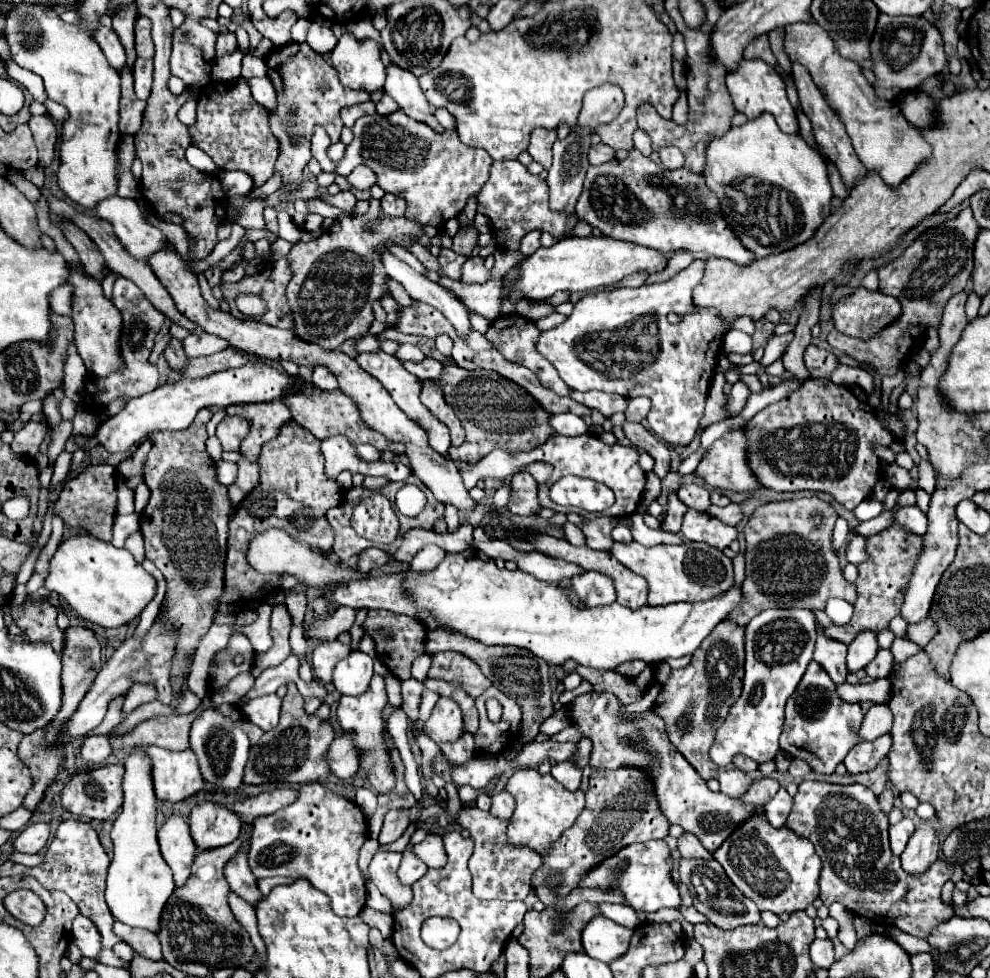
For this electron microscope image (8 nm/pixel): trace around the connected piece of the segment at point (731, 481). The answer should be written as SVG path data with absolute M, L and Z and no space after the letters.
M732 429L724 433L722 439L714 441L712 447L704 453L696 473L694 473L704 485L720 491L732 491L732 493L752 493L756 489L762 489L760 481L756 479L754 471L748 465L748 439L744 435L744 429Z

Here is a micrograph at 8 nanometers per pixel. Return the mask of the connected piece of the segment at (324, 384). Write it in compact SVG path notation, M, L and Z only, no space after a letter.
M316 367L316 369L314 369L314 375L312 375L312 381L314 381L316 387L326 389L326 391L338 389L338 381L336 381L334 373L328 371L326 367Z

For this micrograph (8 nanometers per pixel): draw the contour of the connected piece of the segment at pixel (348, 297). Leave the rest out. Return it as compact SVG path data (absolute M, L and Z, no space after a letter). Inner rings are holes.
M370 197L368 203L370 209L366 215L348 215L334 219L334 223L318 239L308 241L310 247L306 247L306 243L302 241L296 243L290 251L292 279L288 283L286 297L292 309L294 335L298 335L298 339L306 343L318 343L328 351L334 351L348 339L364 335L374 321L372 305L374 301L380 301L388 291L388 273L386 269L382 269L382 261L376 253L378 247L388 249L388 243L396 243L408 249L410 243L418 241L420 245L430 249L430 237L424 233L422 225L406 217L386 219L372 233L368 233L364 225L368 219L374 219L374 215L378 215L380 201ZM302 311L310 311L310 319L314 319L314 323L298 323L298 315L302 315Z

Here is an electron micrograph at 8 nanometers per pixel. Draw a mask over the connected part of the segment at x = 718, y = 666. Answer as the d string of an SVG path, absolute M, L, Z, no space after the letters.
M726 619L702 641L702 647L694 651L692 663L686 669L676 669L670 673L654 703L654 713L666 723L670 743L704 779L712 779L720 771L714 763L710 763L708 749L714 741L714 731L718 731L718 725L722 725L722 719L726 719L730 707L742 693L742 663L744 627L734 627L734 623L728 623Z

